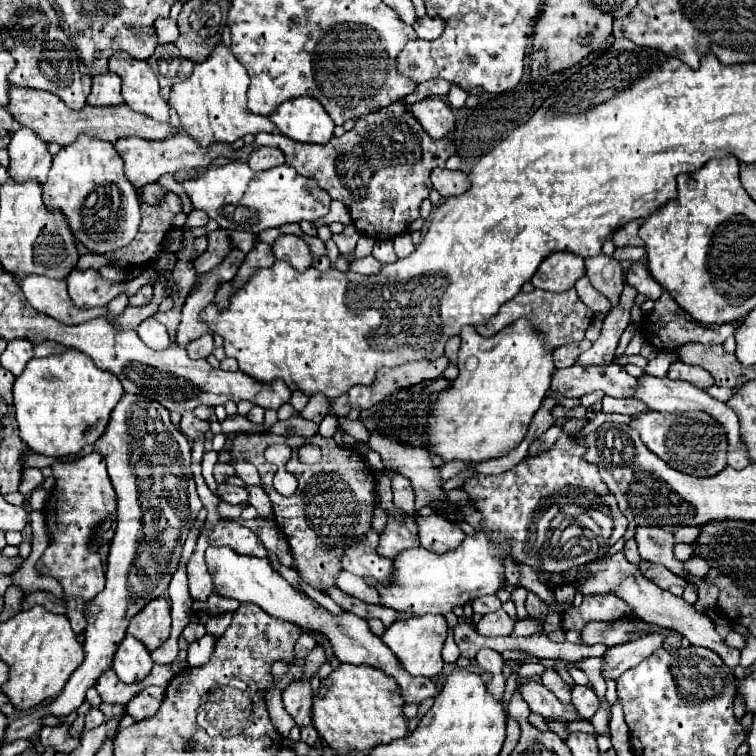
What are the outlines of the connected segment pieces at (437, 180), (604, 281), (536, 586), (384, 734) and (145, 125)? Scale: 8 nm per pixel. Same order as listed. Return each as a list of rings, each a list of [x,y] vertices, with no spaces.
[[[434,169],[432,171],[432,185],[440,191],[442,197],[460,195],[468,187],[466,173],[450,171],[450,169]]]
[[[604,253],[596,257],[588,257],[586,275],[590,283],[612,301],[613,307],[618,305],[618,297],[624,287],[624,271],[614,257],[608,257]]]
[[[519,565],[519,567],[520,578],[517,585],[538,595],[548,607],[553,605],[555,603],[554,592],[540,581],[537,573],[531,567],[527,565]]]
[[[340,663],[326,677],[324,691],[312,699],[312,725],[338,755],[348,755],[350,751],[366,751],[396,737],[406,737],[408,721],[402,715],[402,707],[394,679],[370,665]]]
[[[16,85],[10,87],[10,93],[12,93],[10,95],[12,101],[8,103],[8,111],[20,121],[20,125],[26,125],[26,127],[38,131],[38,135],[42,135],[42,139],[56,141],[58,145],[72,143],[76,139],[76,133],[82,133],[82,131],[86,131],[88,135],[98,135],[102,139],[110,139],[110,143],[116,143],[118,139],[124,139],[124,137],[140,137],[140,139],[158,141],[158,139],[166,139],[176,133],[184,133],[182,127],[178,131],[174,131],[170,123],[158,123],[142,113],[132,111],[126,103],[110,105],[110,107],[94,107],[94,105],[86,103],[80,111],[74,111],[74,109],[66,107],[62,103],[62,99],[58,99],[54,93],[46,93],[46,91],[38,91],[38,89],[24,89],[24,87],[16,87]]]

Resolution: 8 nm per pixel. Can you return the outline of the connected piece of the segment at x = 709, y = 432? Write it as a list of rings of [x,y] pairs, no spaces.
[[[698,411],[686,413],[642,413],[630,421],[630,427],[636,429],[644,445],[662,457],[670,467],[690,473],[690,475],[716,475],[726,467],[726,433],[710,415]]]

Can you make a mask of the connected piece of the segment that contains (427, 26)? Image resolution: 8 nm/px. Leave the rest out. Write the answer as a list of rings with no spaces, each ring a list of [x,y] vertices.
[[[420,17],[414,21],[414,31],[420,39],[436,39],[438,35],[442,35],[442,29],[444,29],[444,23],[442,19],[434,19],[434,17]]]

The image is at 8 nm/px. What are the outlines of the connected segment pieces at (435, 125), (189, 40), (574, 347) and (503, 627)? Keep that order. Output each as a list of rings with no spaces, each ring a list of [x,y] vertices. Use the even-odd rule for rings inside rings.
[[[428,97],[416,105],[410,105],[410,111],[432,139],[442,139],[456,127],[452,109],[438,97]]]
[[[190,3],[184,5],[180,17],[178,17],[178,27],[180,27],[180,37],[178,41],[174,43],[178,47],[178,51],[190,59],[190,61],[202,61],[206,59],[206,55],[210,55],[210,47],[212,43],[206,43],[206,37],[196,37],[196,31],[192,31],[192,25],[188,21],[192,9],[190,9]]]
[[[588,339],[580,341],[580,343],[568,343],[568,345],[562,345],[558,349],[554,349],[554,365],[556,367],[568,367],[574,363],[574,359],[586,351],[592,343]]]
[[[500,609],[488,615],[482,615],[482,619],[476,625],[476,631],[484,637],[496,637],[496,635],[510,635],[514,621]]]

